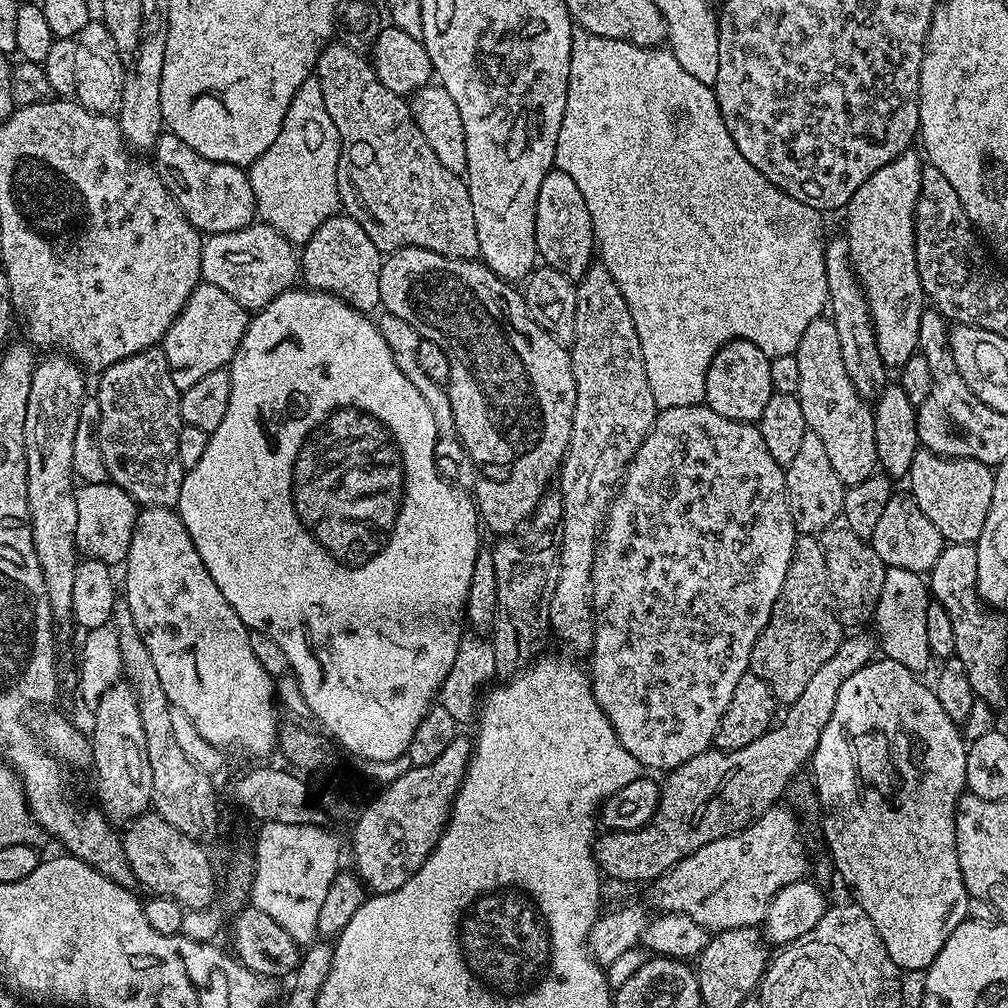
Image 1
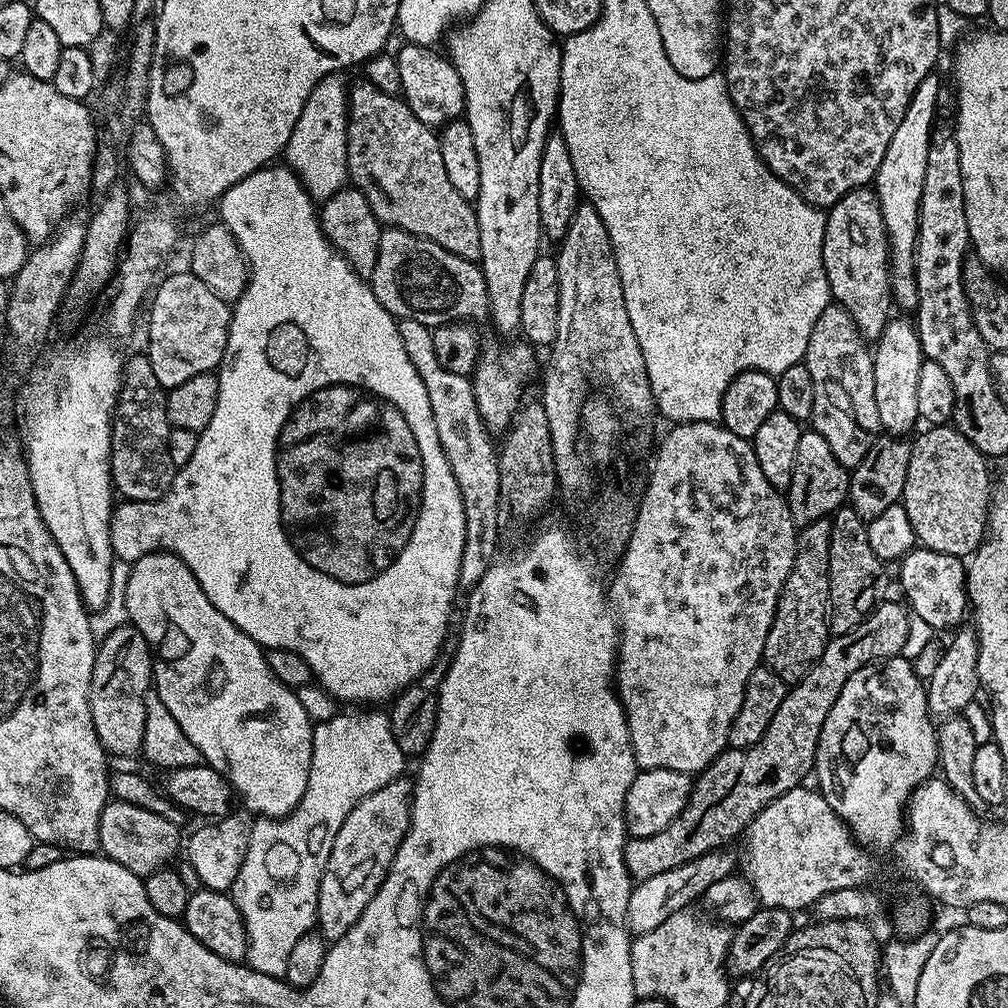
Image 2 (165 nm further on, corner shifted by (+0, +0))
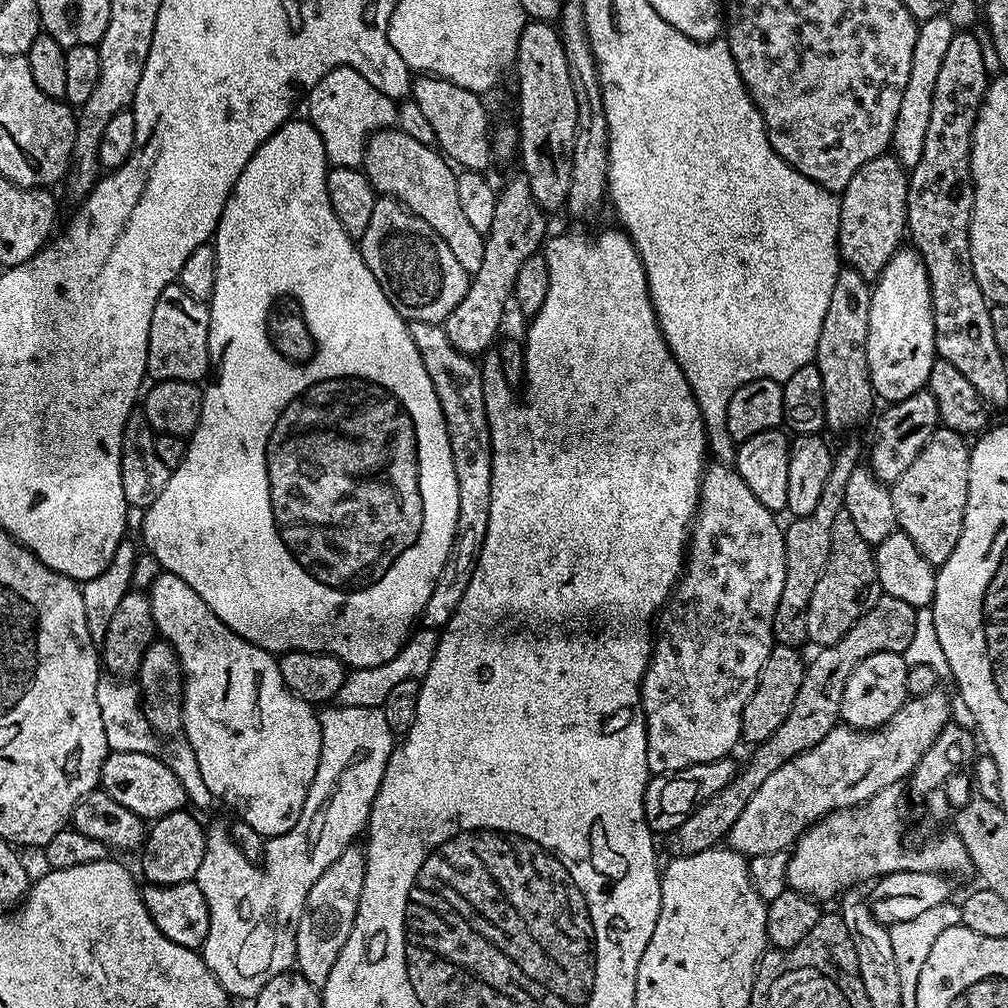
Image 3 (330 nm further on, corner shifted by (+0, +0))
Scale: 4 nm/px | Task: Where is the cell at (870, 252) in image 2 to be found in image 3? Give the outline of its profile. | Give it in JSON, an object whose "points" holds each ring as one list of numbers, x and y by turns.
{"points":[[885,154,866,162,840,196,840,258,866,281,875,281,886,262,902,247,900,239,905,239,908,226,908,177,895,155]]}

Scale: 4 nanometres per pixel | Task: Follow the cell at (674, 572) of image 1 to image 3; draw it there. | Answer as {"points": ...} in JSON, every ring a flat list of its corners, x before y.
{"points":[[712,462,705,467,704,476,700,479,700,504,696,508,696,519,692,521,690,535,688,538,688,546,686,549,686,563,680,578,680,583,672,590,672,595,668,598,668,603,662,612,662,620,664,616,664,633,659,633,658,639,653,643,652,656,648,660,648,669,644,675,644,681,640,684,640,705,644,708,644,721,646,722,646,762,648,770,652,776,665,776,667,772,677,772,678,770,686,770,686,766,698,766,706,762,714,762,715,760,723,760,729,755,728,752,735,744,741,743,740,727,742,726,742,710,746,706,746,702,750,698,750,694,754,694,754,686,758,682,758,674,762,670,762,662,766,662,766,658,770,654,770,650,774,647,772,638,772,623,774,622,774,610,778,610,778,598,782,598,782,582,786,582,786,550,784,549,784,528,779,524,777,517,770,510,766,510,766,506,762,506,762,502,758,502,758,498,754,498,754,490,750,490,750,486,746,486,746,482,742,482,742,478,736,473,735,467]]}

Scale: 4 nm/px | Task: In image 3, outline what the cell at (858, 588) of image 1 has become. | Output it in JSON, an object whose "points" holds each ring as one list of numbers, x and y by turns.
{"points":[[838,510,838,515,834,517,834,530,830,530,830,554,818,578,818,586,814,586,814,594,810,594,810,606,806,610,808,640,816,646,838,642,838,638,842,638,846,630,862,618,862,614,880,601,881,595,873,545,858,534,847,510]]}

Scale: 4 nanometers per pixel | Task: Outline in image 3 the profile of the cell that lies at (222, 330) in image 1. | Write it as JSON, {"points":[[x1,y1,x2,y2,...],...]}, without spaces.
{"points":[[179,282,168,284,162,290,162,294,158,294,158,298,154,302,154,314,150,314,147,375,153,381,203,381,210,372,209,338,208,304,203,300,192,297]]}

